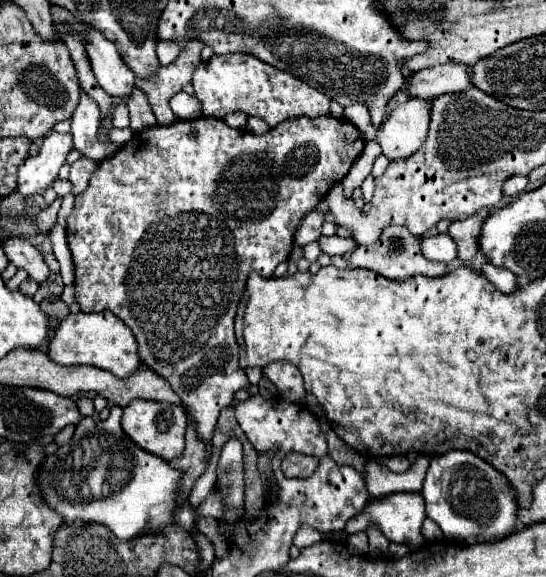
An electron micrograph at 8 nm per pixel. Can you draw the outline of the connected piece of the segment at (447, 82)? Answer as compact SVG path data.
M438 64L430 68L422 68L408 78L408 96L418 96L432 100L440 94L462 92L472 88L470 68L462 64Z

